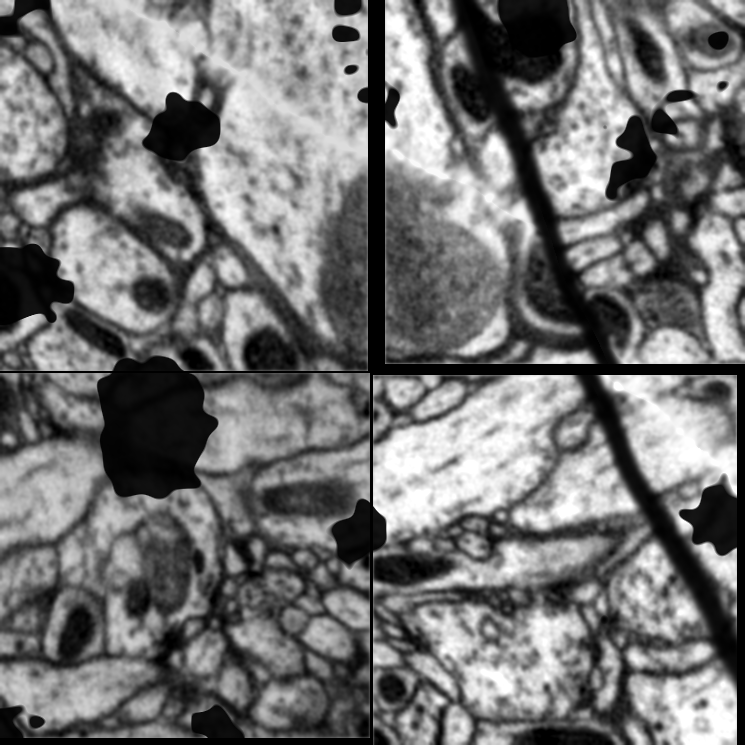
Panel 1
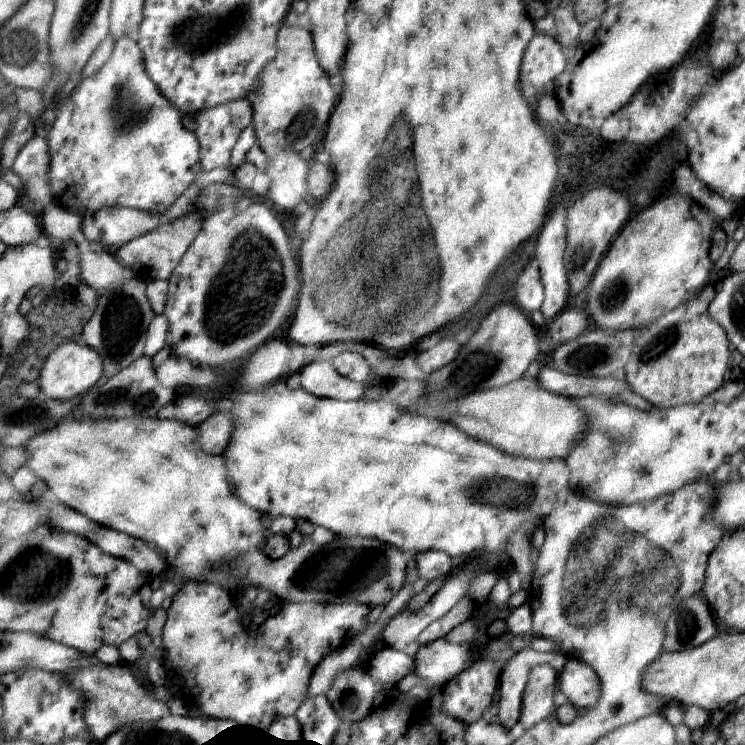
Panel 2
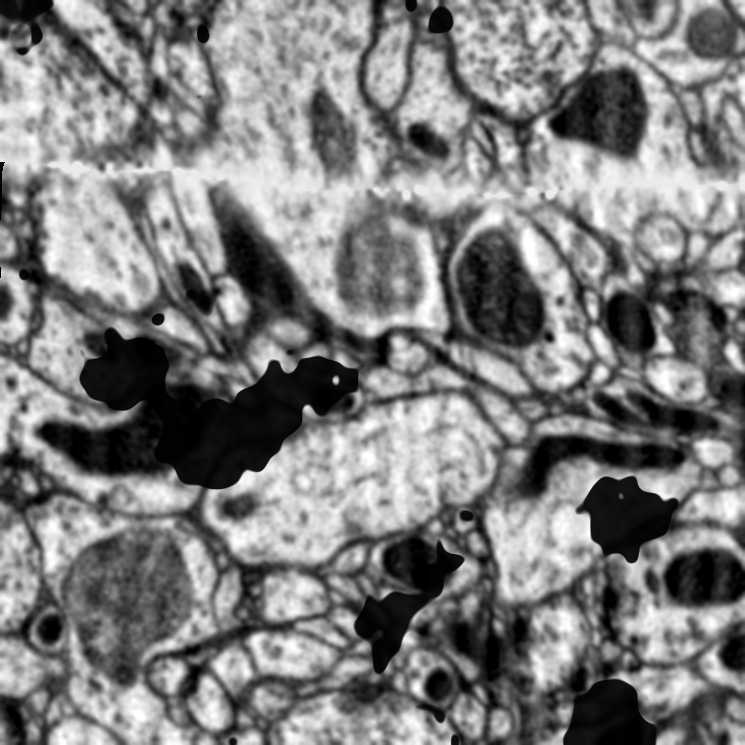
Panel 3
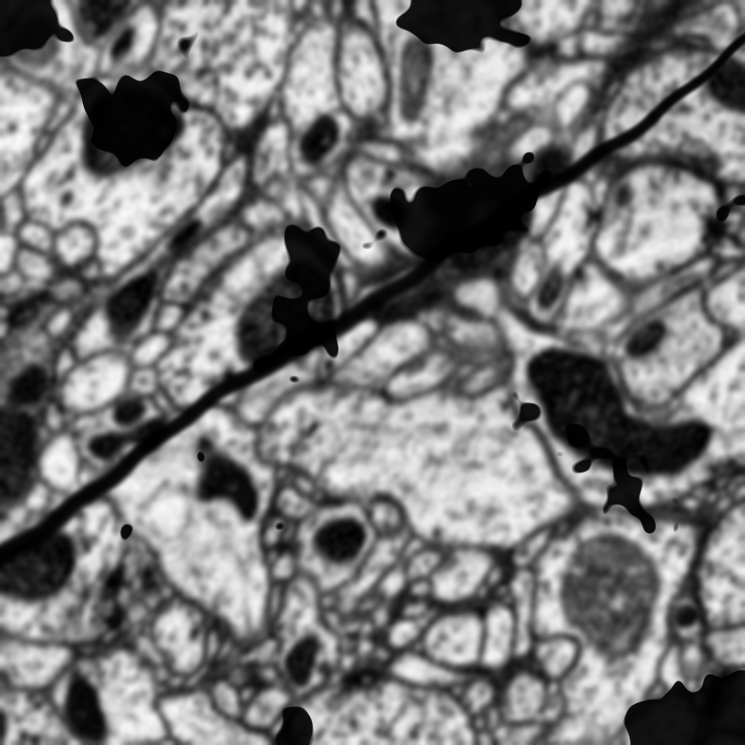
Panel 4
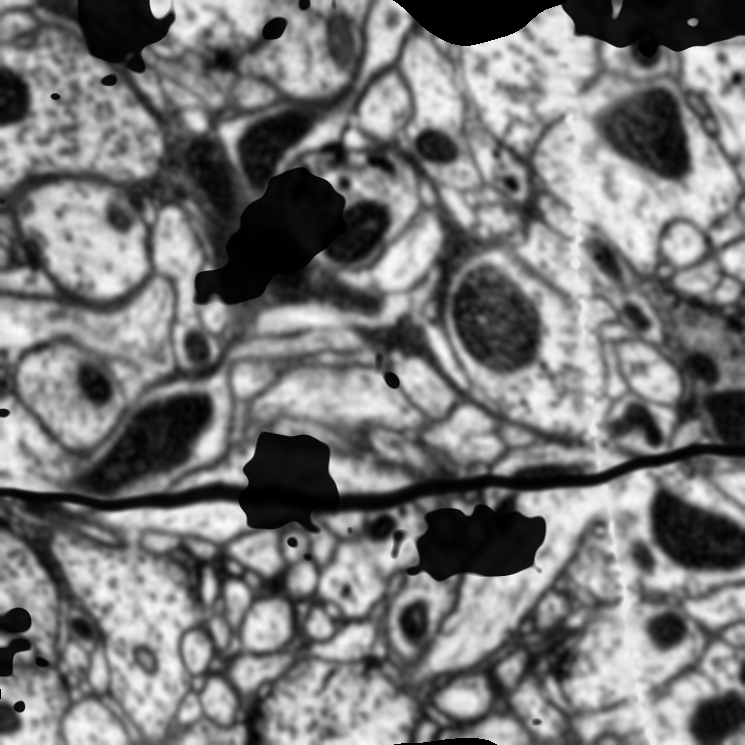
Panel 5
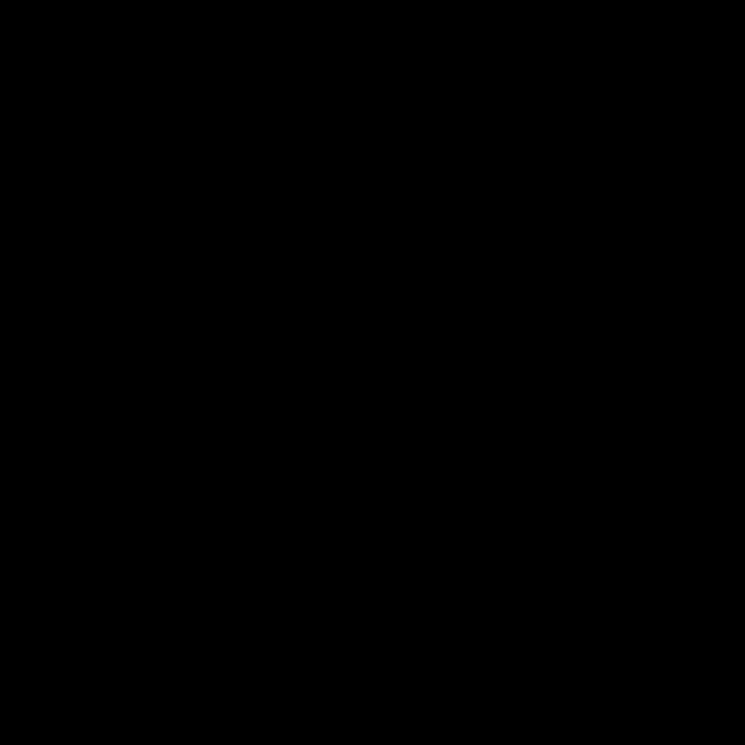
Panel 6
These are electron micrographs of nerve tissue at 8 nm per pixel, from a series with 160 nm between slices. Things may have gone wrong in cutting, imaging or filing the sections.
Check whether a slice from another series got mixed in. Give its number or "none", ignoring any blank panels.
none

